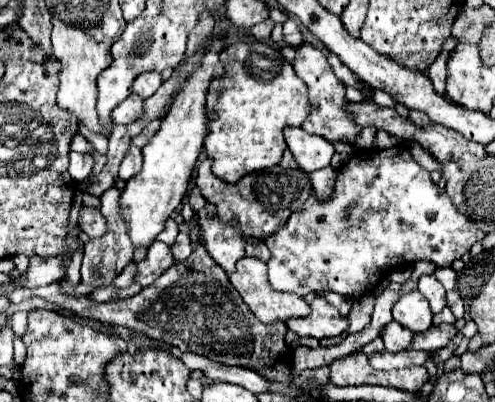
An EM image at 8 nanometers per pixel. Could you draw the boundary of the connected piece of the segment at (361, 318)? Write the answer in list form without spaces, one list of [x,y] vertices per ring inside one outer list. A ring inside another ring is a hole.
[[[365,295],[365,297],[361,297],[359,301],[353,303],[351,313],[349,313],[349,329],[347,329],[347,333],[357,333],[371,321],[373,305],[375,305],[373,295]]]

